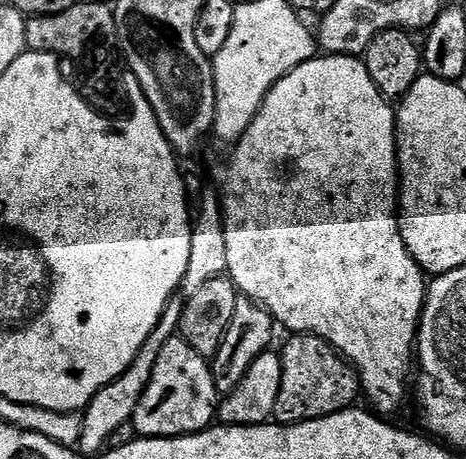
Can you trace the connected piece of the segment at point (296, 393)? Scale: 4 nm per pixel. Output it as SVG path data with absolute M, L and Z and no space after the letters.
M292 334L289 337L289 342L285 344L284 350L279 351L280 359L282 360L282 388L278 392L278 404L274 404L274 418L281 426L296 426L300 422L309 422L310 420L318 420L319 418L325 418L331 414L337 414L340 410L349 409L353 405L352 402L357 397L361 397L362 391L360 389L360 376L357 374L356 369L353 368L351 362L347 358L342 357L340 353L334 347L332 347L326 340L322 340L318 336L313 334Z

